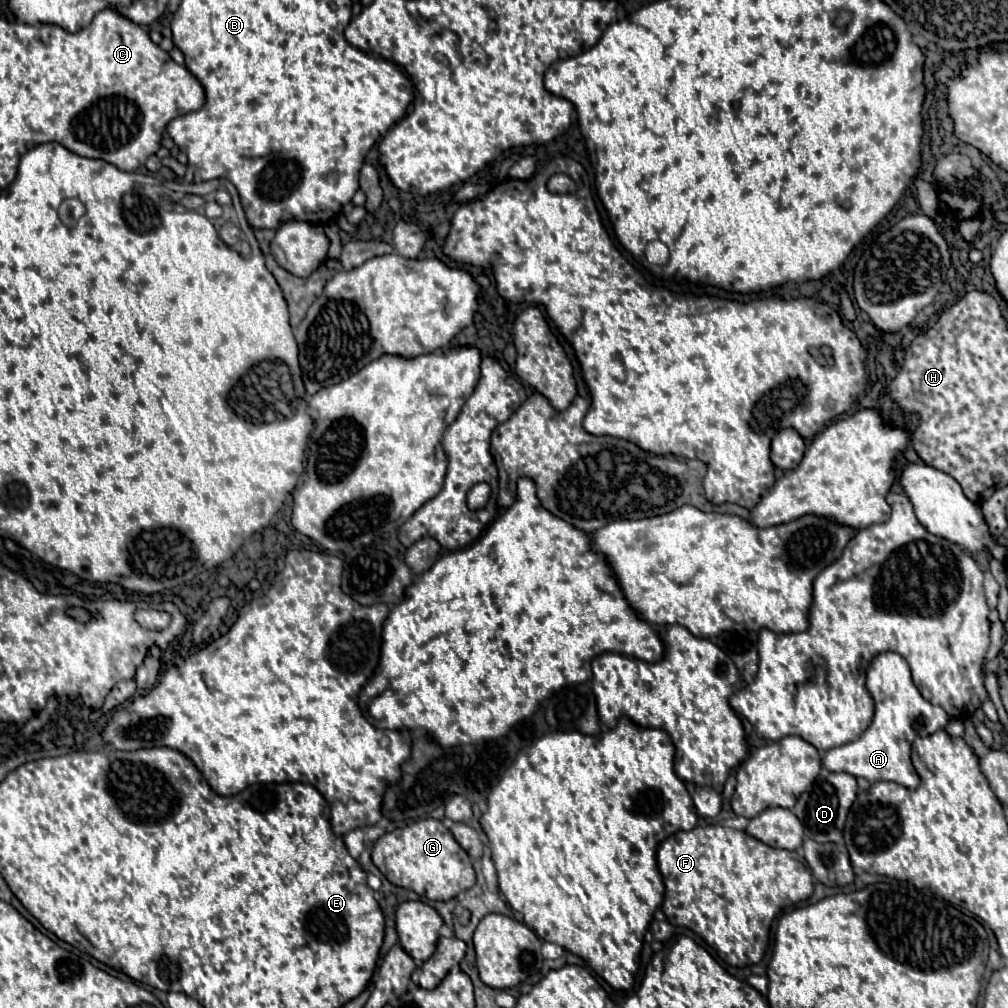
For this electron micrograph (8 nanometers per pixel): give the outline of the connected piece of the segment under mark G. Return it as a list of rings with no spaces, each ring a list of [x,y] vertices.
[[[425,818],[381,836],[371,852],[373,864],[395,886],[413,890],[427,900],[451,900],[475,884],[475,870],[467,852],[455,842],[453,834],[435,818]]]

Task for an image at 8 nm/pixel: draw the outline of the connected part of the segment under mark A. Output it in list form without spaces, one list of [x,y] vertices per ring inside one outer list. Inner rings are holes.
[[[897,652],[877,654],[871,660],[865,678],[867,678],[867,690],[875,700],[875,716],[869,728],[857,740],[827,750],[821,762],[829,772],[847,772],[851,776],[863,776],[869,782],[891,780],[905,788],[917,788],[919,776],[909,758],[911,740],[913,736],[919,734],[915,730],[919,730],[917,726],[921,724],[925,726],[933,724],[933,728],[945,728],[949,716],[941,706],[933,706],[921,696],[921,692],[911,680],[911,672],[905,658]],[[931,712],[935,712],[935,718],[927,718]]]

